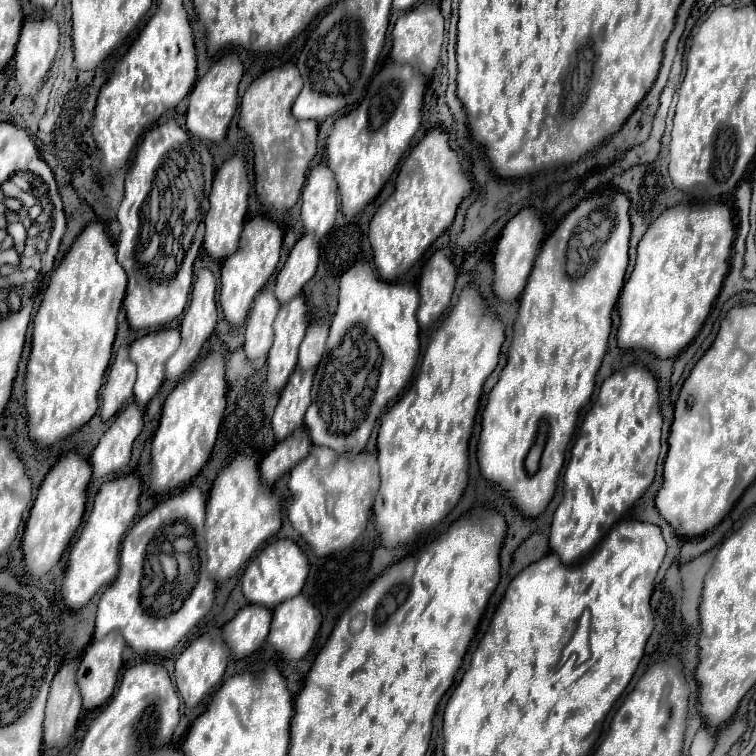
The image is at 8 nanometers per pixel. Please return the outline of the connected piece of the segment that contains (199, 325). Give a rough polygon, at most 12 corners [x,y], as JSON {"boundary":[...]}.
{"boundary":[[197,272],[181,322],[181,346],[165,364],[179,380],[217,324],[217,282]]}

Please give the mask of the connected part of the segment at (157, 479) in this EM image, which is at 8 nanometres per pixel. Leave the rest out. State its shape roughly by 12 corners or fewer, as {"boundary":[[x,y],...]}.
{"boundary":[[211,352],[167,396],[151,490],[169,494],[209,460],[225,410]]}

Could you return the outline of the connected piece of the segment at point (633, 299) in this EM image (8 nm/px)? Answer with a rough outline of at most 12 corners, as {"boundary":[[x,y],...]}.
{"boundary":[[679,204],[637,246],[619,348],[679,356],[729,270],[731,212]]}

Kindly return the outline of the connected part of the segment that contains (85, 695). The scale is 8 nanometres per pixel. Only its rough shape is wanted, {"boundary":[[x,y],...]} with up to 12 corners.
{"boundary":[[119,632],[93,640],[77,670],[83,708],[113,696],[123,664]]}

